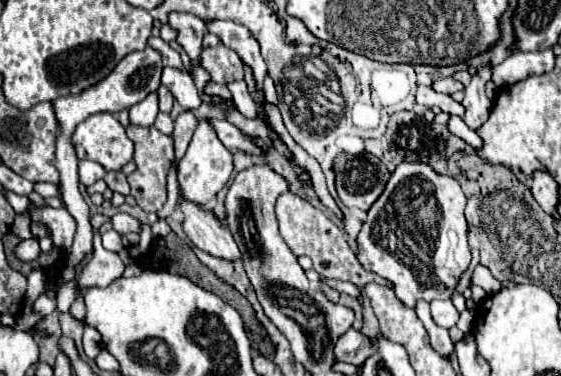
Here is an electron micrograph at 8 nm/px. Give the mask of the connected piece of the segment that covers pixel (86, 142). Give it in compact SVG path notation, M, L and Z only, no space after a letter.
M93 114L83 120L75 134L73 146L79 160L95 160L105 170L121 170L133 160L133 142L113 114Z

